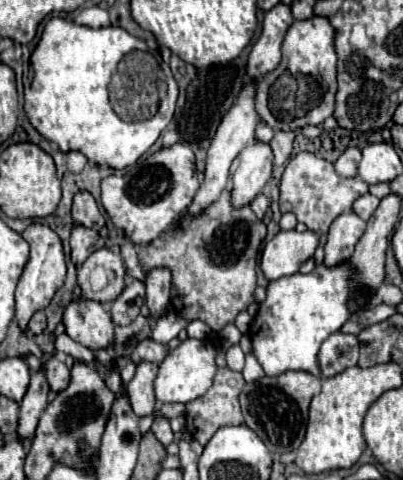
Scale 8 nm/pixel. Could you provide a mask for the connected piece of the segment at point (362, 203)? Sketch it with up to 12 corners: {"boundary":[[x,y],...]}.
{"boundary":[[363,194],[355,200],[353,212],[369,220],[379,206],[379,198]]}

